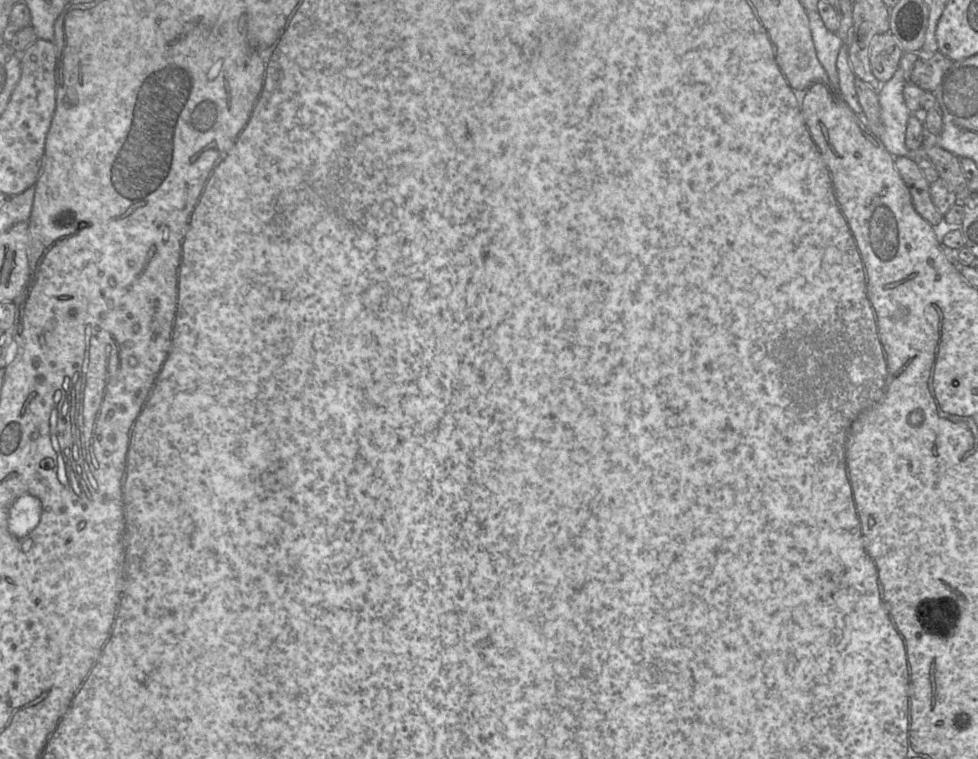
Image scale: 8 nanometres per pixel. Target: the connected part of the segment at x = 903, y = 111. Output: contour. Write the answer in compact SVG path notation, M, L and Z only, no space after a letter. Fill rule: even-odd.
M899 66L893 77L879 90L882 134L878 138L893 157L906 156L919 161L926 158L924 150L909 150L905 144L907 124L911 113L904 100L904 85L903 71Z

